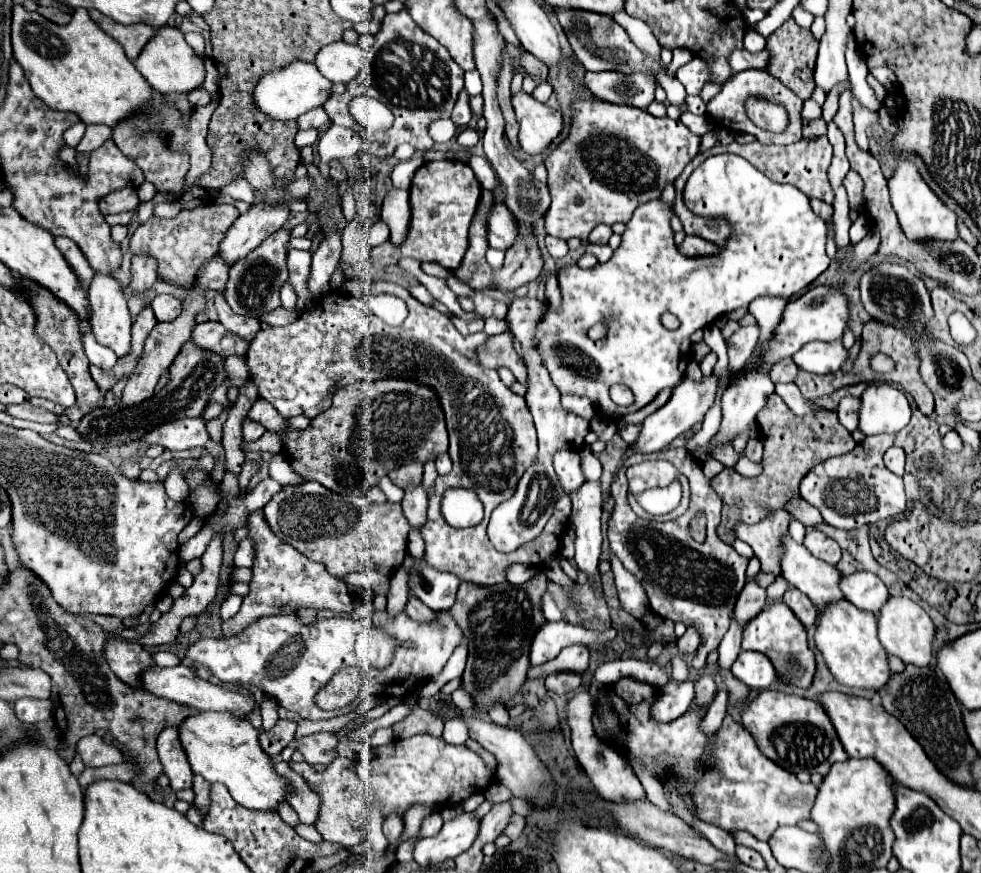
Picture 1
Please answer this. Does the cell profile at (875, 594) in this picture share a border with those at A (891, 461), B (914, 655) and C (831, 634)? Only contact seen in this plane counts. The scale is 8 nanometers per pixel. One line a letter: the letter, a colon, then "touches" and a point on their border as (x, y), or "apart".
A: apart
B: touches (883, 604)
C: touches (859, 608)

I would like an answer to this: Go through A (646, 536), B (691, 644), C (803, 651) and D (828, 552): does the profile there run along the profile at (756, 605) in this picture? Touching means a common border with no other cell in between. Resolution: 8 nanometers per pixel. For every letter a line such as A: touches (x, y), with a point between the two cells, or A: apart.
A: touches (737, 596)
B: apart
C: touches (756, 615)
D: apart

